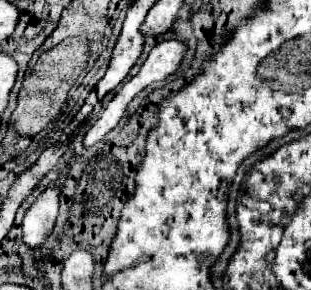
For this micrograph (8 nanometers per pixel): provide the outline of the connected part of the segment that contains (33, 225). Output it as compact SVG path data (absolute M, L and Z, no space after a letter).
M67 168L61 172L59 180L55 184L51 184L35 200L35 204L25 212L25 218L23 218L23 242L31 250L37 250L55 228L57 210L59 210L59 190L61 190L61 184L65 180L65 172L67 172Z

